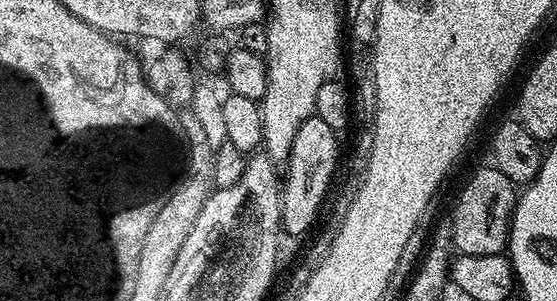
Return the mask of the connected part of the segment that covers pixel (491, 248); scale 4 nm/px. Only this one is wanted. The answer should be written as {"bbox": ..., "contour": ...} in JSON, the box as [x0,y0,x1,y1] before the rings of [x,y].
{"bbox":[451,164,518,257],"contour":[[[486,164],[482,170],[475,171],[466,180],[451,211],[454,251],[477,257],[502,253],[509,244],[509,222],[513,218],[513,208],[517,205],[518,197],[515,183],[503,176],[503,172],[499,172],[496,166]]]}

